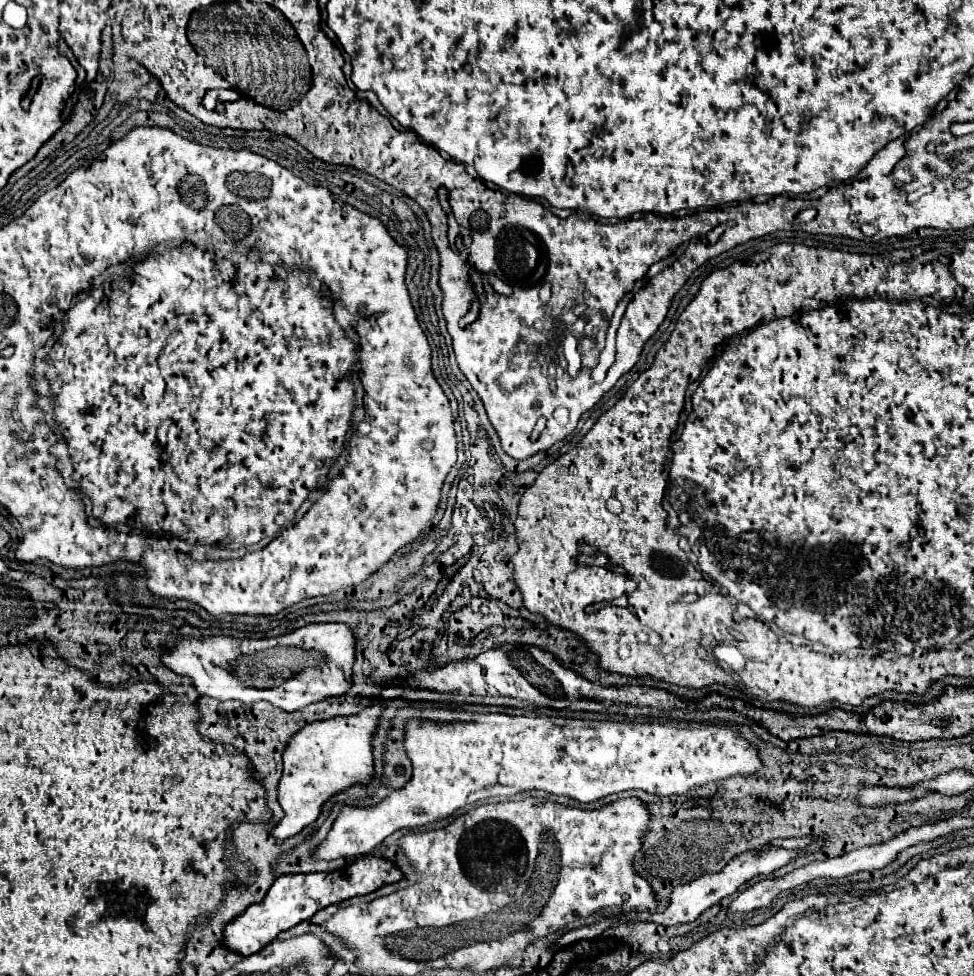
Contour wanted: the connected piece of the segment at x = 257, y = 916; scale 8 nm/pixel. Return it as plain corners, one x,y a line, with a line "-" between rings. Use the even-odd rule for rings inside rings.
361,856
361,858
357,858
357,862
349,864
347,868
337,870
337,872
329,872
329,874
319,872
319,874
279,876
261,902
251,904
245,912
235,916
223,928
221,942
227,950
231,950
235,954
251,956
253,952
259,952
263,946
267,946
271,940
275,940
279,932
289,930
289,928
297,926
299,922
315,916
315,912
319,912
321,908
325,908
329,904
339,904
339,902
353,898
353,896
375,892
383,884
391,884
401,878
403,878
403,874
397,870
397,866
393,862
381,860
375,856

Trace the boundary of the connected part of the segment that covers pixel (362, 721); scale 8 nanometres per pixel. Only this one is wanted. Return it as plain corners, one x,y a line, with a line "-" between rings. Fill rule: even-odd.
373,704
353,716
335,716
329,720
311,722
305,728
301,728
295,736
291,736
287,748
283,750
283,776
279,780
277,794
277,800
285,816
271,830
271,836
283,840
297,834
307,824
317,820
321,804
329,800
335,792
345,790
355,782
369,782
369,778
373,776
371,734
375,732
379,712
379,706
-
353,740
357,740
357,770
341,770
343,766
337,764
341,764
341,754
347,746
353,746

